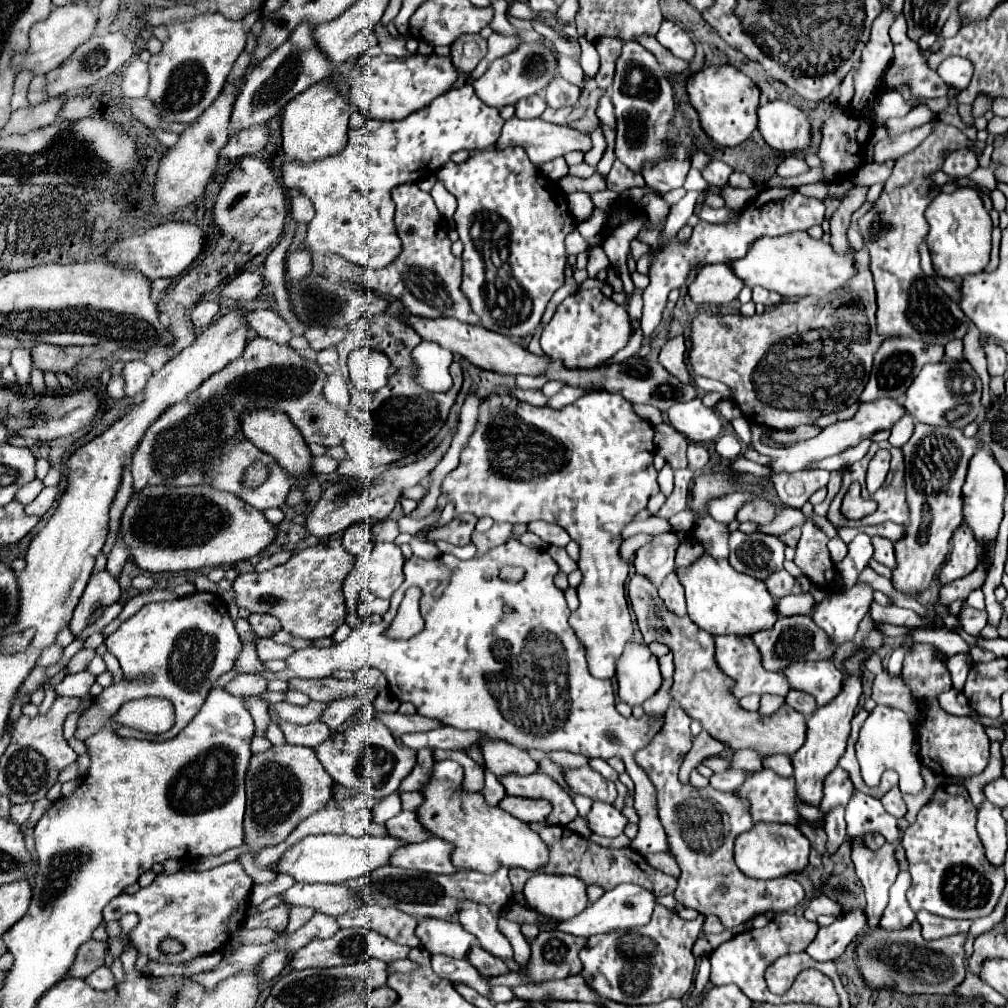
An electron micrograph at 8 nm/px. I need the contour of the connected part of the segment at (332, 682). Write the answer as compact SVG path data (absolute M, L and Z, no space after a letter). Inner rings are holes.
M324 677L324 679L290 679L288 689L290 691L300 691L306 693L312 701L334 701L338 695L346 691L358 691L358 681L356 679L334 679L334 677Z

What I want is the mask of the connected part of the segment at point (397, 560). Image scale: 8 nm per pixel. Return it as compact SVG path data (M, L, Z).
M376 543L362 567L362 587L376 597L390 599L402 585L404 555L394 543Z

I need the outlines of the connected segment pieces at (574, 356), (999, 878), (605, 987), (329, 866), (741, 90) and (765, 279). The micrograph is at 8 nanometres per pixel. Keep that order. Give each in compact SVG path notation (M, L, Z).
M600 289L578 291L562 301L552 321L544 327L540 345L552 359L562 359L566 367L596 367L612 359L632 337L632 319L626 307L616 305Z
M960 783L942 785L936 789L932 799L920 809L916 823L904 831L902 845L906 849L908 871L912 875L912 885L906 895L912 911L916 913L928 911L932 915L948 917L948 919L980 919L980 917L988 917L994 911L998 899L1004 893L1006 875L1004 869L992 865L986 859L982 841L976 833L976 807L968 797L968 791Z
M658 903L654 907L650 923L644 927L618 929L618 931L588 937L586 949L580 951L580 961L584 965L582 975L590 983L590 987L594 987L602 997L618 1001L618 1003L638 1005L638 1003L660 1003L660 1001L670 999L670 997L680 999L692 985L696 959L692 957L690 949L700 935L702 921L704 921L704 915L698 915L698 919L694 919L694 921L684 921L676 913L668 911L664 905Z
M308 835L296 845L292 845L274 865L274 871L294 877L304 883L344 883L348 879L360 877L374 867L382 867L388 863L390 853L404 845L404 841L396 837L350 837L350 835Z
M732 65L702 67L686 79L688 103L696 109L704 133L722 147L734 147L744 143L756 129L758 87L742 71Z
M802 231L786 233L780 237L760 237L748 247L748 255L728 261L728 267L746 287L760 285L784 297L824 297L832 289L842 287L842 283L846 283L854 275L852 255L834 253L828 243L816 241Z

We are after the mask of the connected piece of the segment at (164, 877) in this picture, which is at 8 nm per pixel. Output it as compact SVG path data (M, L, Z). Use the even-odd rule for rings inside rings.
M240 861L224 863L206 871L176 871L172 875L160 873L146 889L112 899L104 909L104 921L118 921L126 913L136 913L140 923L130 931L130 943L136 951L154 963L182 965L200 955L220 951L236 935L248 917L252 885L252 877L244 871ZM166 937L180 939L184 943L184 951L178 955L164 955L158 949L158 943Z

